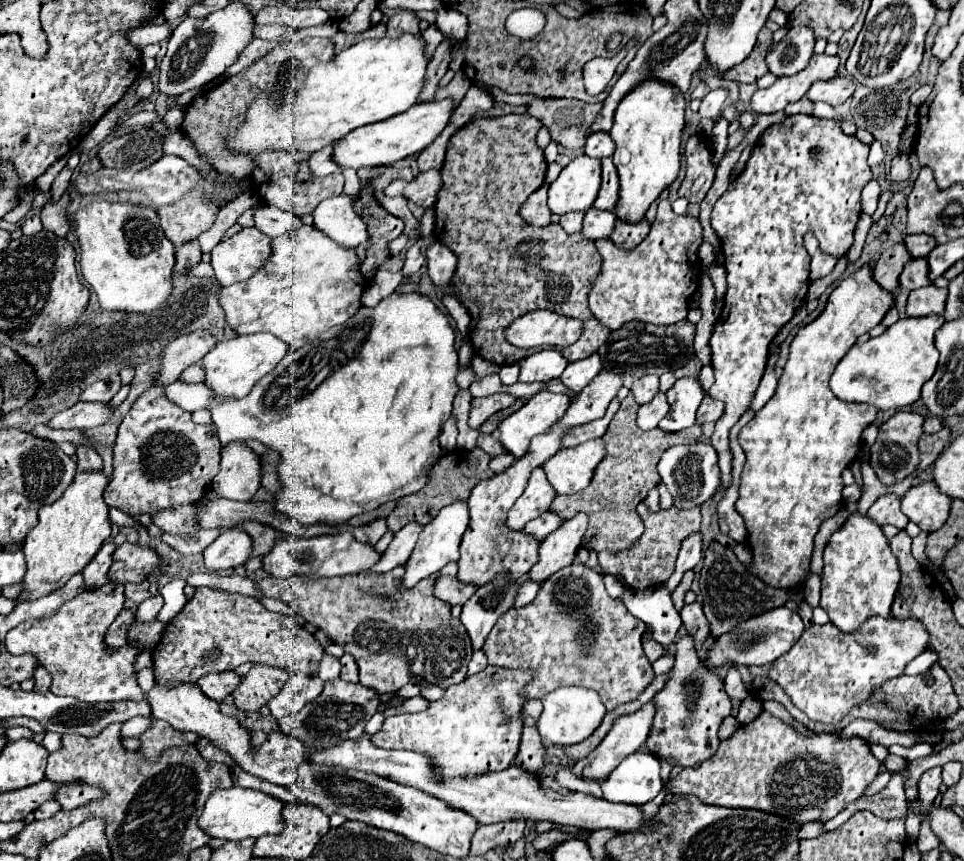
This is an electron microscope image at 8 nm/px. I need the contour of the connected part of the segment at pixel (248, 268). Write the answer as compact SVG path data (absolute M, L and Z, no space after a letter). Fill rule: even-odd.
M248 227L220 241L212 249L212 267L220 285L250 279L270 257L270 237L256 227Z

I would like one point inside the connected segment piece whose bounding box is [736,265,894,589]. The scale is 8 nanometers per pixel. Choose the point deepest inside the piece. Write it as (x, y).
(796, 446)

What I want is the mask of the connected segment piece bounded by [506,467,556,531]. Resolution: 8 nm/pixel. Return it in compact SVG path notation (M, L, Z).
M536 467L530 475L528 487L522 495L522 499L518 499L512 507L512 515L508 515L508 527L510 529L522 529L530 519L542 515L544 511L550 509L552 501L554 501L556 493L554 487L548 485L548 479L544 475L542 467Z

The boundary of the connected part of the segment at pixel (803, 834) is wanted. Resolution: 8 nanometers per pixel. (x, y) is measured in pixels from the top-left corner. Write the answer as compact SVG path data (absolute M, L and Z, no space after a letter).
M810 821L806 825L802 825L798 837L800 839L808 839L808 837L818 837L818 835L824 835L824 823L822 821Z

